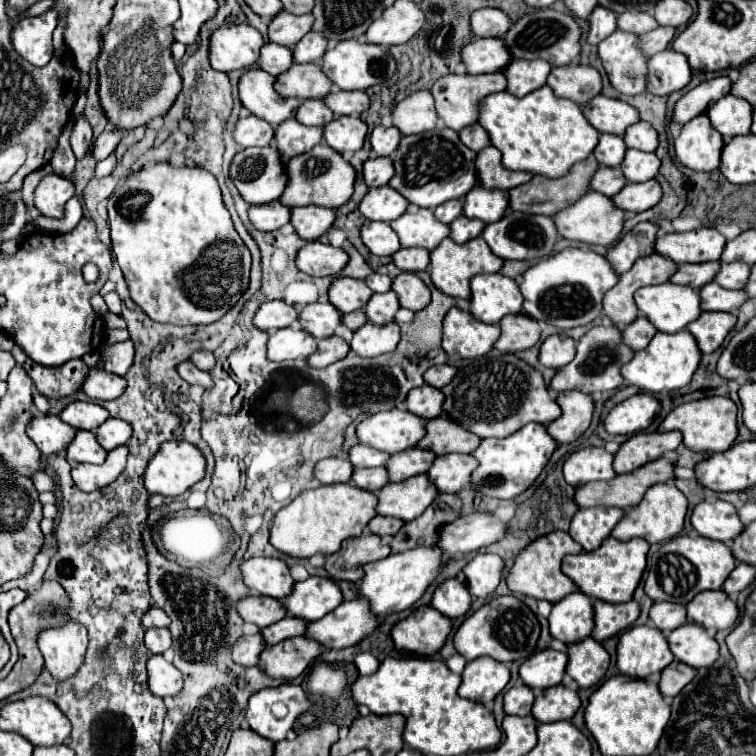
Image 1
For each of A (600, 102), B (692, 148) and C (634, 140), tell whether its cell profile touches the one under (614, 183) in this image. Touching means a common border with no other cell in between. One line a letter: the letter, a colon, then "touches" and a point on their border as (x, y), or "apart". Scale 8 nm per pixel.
A: apart
B: apart
C: apart

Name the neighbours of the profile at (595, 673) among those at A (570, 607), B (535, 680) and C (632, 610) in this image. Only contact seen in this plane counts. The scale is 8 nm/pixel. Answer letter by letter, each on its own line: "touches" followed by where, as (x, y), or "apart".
A: touches (579, 640)
B: touches (566, 661)
C: touches (595, 640)

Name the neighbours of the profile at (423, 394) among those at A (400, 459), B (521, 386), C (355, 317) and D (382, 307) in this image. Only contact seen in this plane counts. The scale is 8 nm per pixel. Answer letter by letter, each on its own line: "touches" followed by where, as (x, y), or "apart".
A: apart
B: touches (442, 401)
C: apart
D: apart

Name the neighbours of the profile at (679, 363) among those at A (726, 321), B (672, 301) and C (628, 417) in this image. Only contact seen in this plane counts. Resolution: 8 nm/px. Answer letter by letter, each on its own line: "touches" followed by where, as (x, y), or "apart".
A: touches (694, 340)
B: touches (672, 333)
C: touches (647, 393)

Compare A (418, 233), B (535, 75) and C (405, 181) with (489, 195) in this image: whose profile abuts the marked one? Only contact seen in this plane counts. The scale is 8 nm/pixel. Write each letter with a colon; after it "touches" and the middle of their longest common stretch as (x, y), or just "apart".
A: apart
B: apart
C: touches (470, 190)

